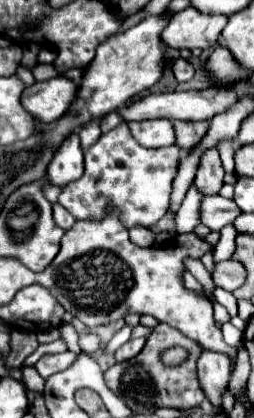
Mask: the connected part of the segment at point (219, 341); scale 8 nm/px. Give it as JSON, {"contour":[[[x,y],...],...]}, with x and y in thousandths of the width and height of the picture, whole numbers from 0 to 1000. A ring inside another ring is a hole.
{"contour":[[[437,490],[398,524],[343,519],[256,553],[240,596],[201,624],[201,639],[130,653],[130,667],[146,682],[177,687],[264,749],[343,782],[429,778],[508,749],[602,754],[626,773],[705,787],[807,835],[909,844],[925,835],[878,816],[870,787],[839,763],[831,720],[799,701],[720,682],[720,620],[791,620],[823,596],[831,586],[768,557],[705,557],[689,572],[642,581],[642,591],[539,591],[508,577],[500,543],[469,524],[469,500]]]}

